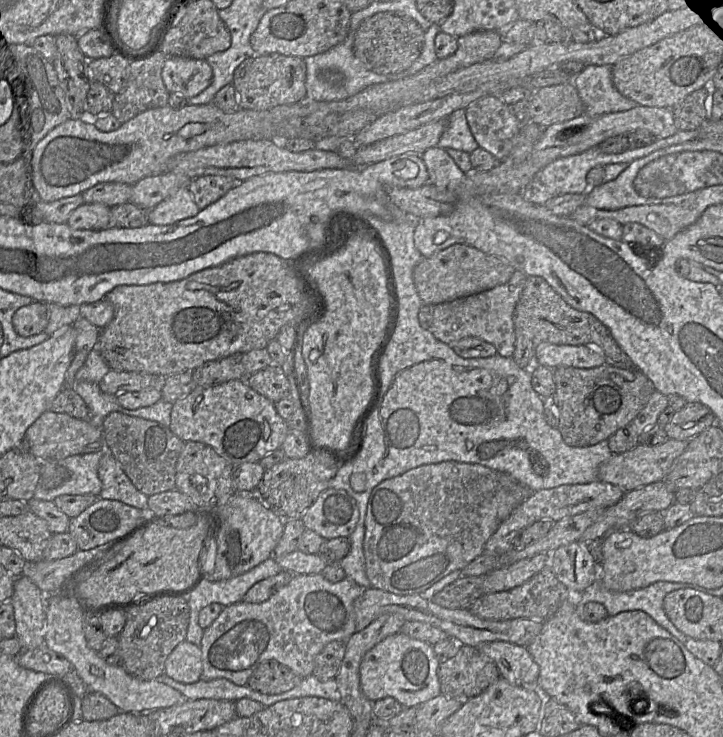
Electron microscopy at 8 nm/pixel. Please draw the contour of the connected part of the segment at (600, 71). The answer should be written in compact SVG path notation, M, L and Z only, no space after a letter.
M610 65L585 66L582 72L574 76L573 84L584 103L584 114L587 116L623 112L638 105L616 89Z

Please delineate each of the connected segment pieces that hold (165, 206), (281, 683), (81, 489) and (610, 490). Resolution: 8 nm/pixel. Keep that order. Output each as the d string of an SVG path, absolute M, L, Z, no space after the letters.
M180 187L148 212L152 225L170 225L194 217L200 212L192 193L187 187Z
M266 660L252 673L247 685L263 694L281 694L293 689L302 677L276 660Z
M106 449L97 452L71 455L57 463L69 471L69 478L54 489L46 489L39 484L34 498L54 501L60 495L95 495L99 496L102 483L98 477L99 461Z
M594 481L587 484L564 484L555 488L543 489L531 493L505 519L496 532L484 546L484 554L501 556L513 548L514 540L526 527L544 519L555 522L569 516L574 516L591 509L606 509L624 496L625 491L620 487L603 481Z

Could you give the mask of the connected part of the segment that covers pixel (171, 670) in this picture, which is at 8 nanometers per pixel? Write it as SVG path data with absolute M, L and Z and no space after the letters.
M187 640L180 642L165 661L168 677L184 684L192 684L202 678L202 651Z

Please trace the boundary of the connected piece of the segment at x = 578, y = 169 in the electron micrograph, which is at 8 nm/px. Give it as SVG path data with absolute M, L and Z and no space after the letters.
M699 129L689 131L678 130L674 135L665 138L657 138L654 142L645 147L627 149L619 154L605 153L599 146L593 147L580 154L561 157L554 160L536 175L536 179L538 179L553 196L565 194L586 194L588 192L587 174L593 167L604 166L603 183L607 183L615 180L632 161L645 157L662 148L681 144L697 138L699 138Z

